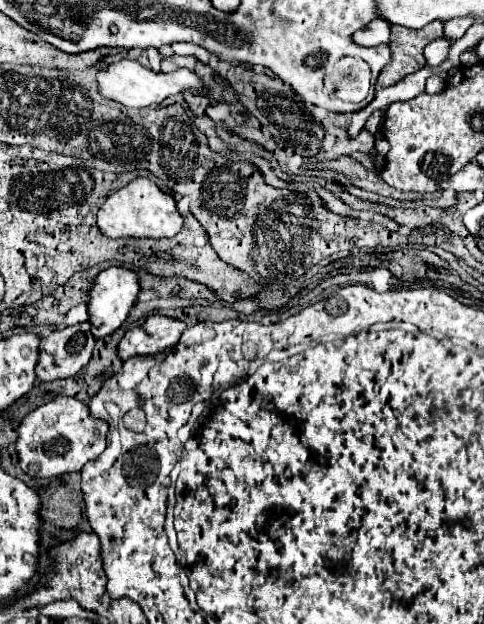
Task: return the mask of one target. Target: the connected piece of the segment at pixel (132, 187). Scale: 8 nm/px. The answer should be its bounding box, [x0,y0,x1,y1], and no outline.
[97,177,183,237]

